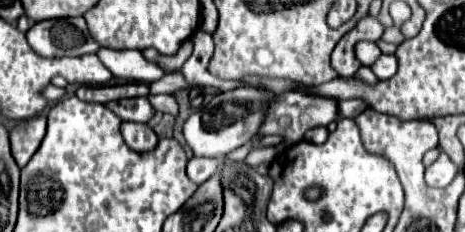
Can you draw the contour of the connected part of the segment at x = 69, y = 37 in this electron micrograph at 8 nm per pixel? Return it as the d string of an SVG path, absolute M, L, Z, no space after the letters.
M77 17L77 23L75 19L39 21L27 31L27 41L41 57L79 57L101 49L83 17Z

